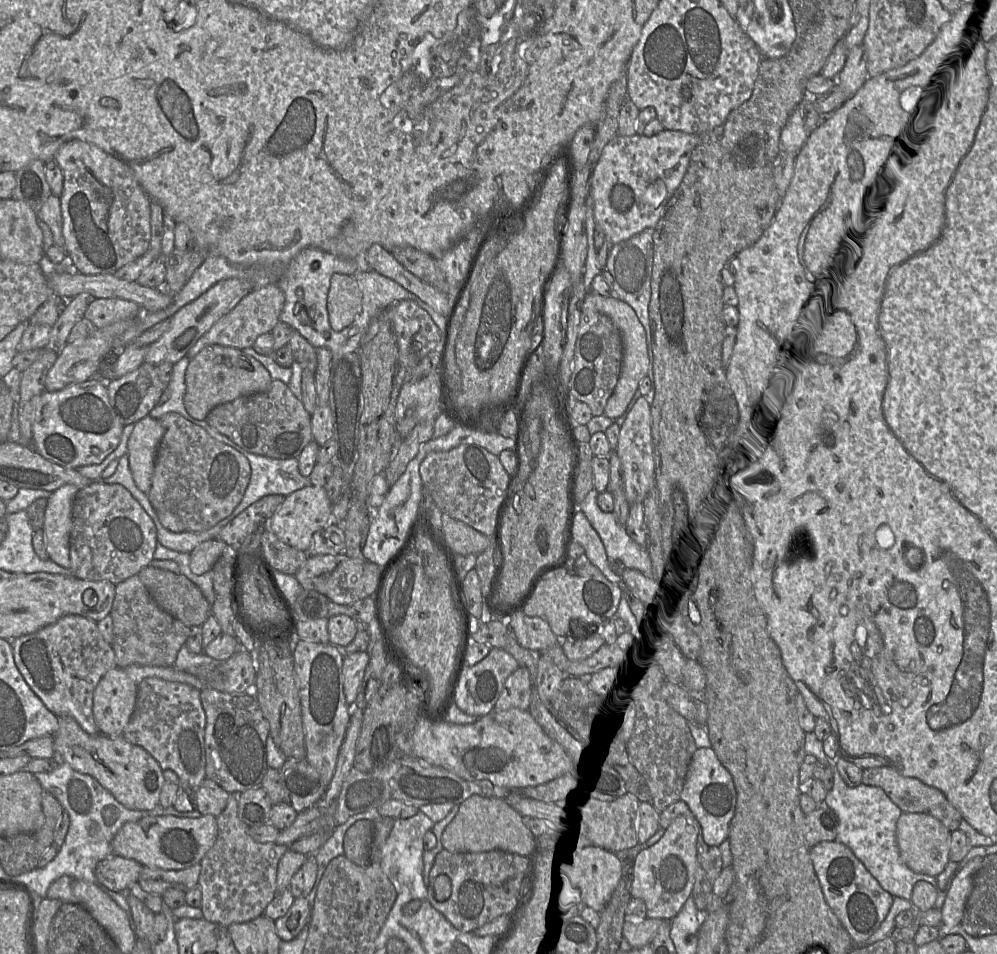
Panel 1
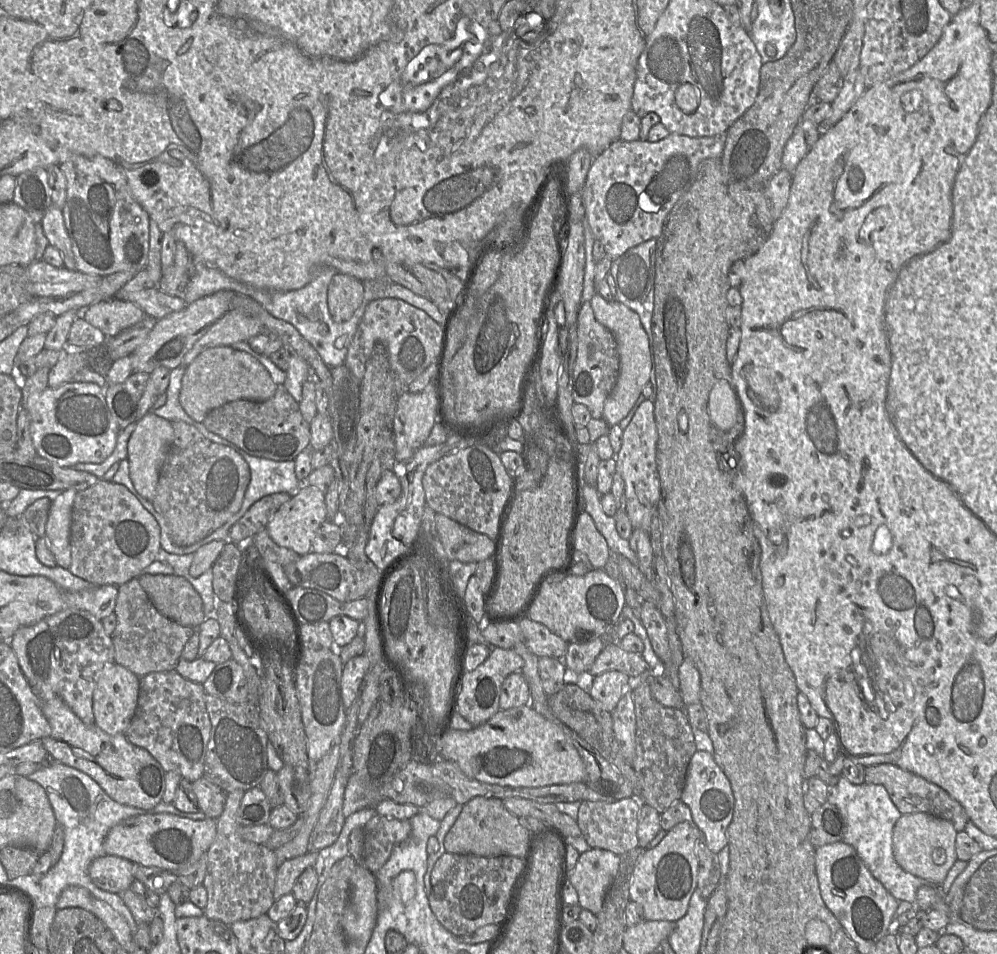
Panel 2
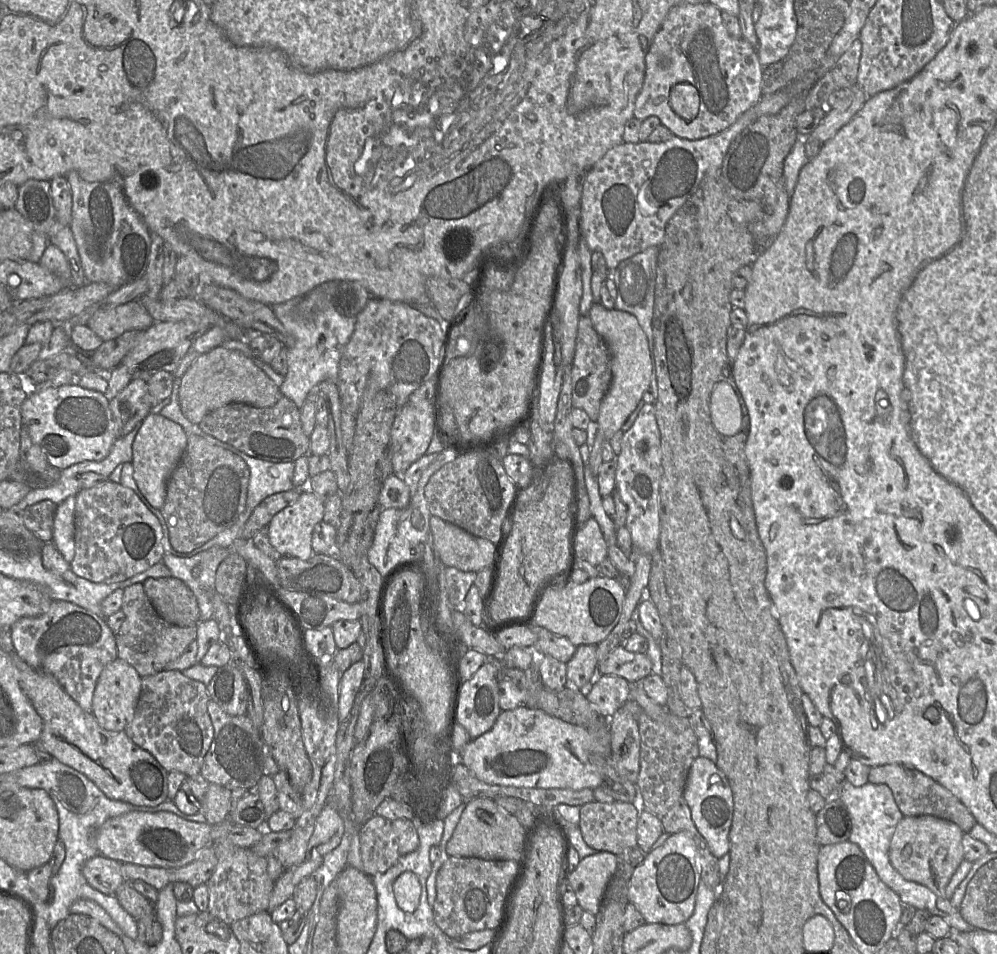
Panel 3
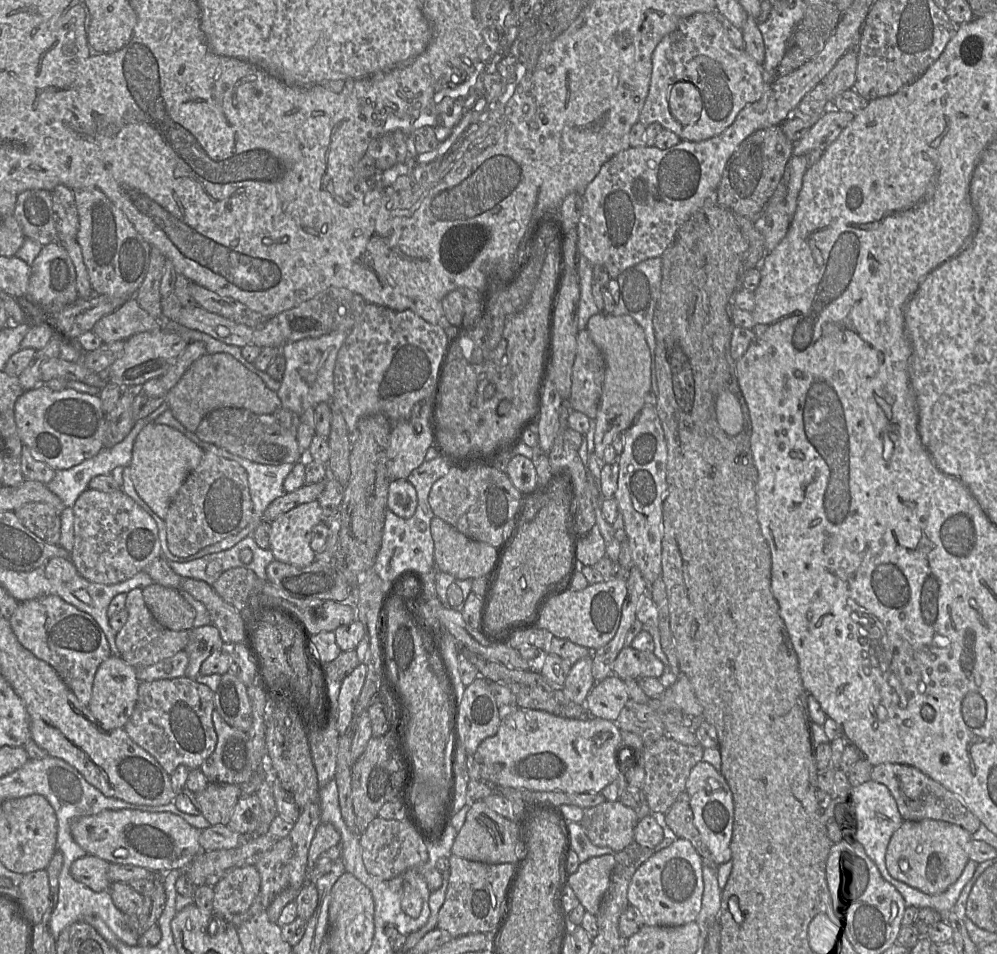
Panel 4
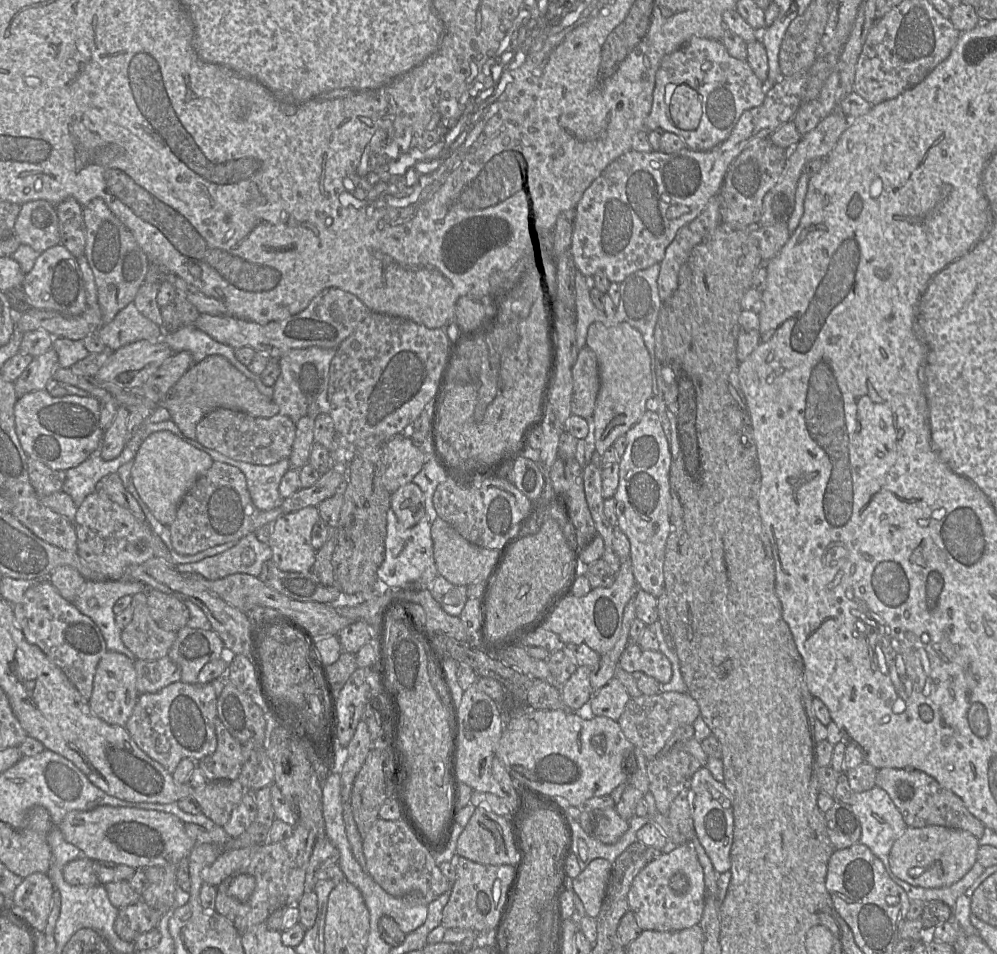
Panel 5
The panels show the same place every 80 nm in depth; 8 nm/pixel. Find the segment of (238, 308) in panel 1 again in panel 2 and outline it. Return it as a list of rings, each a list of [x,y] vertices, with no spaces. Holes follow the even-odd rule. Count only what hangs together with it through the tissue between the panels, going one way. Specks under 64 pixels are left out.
[[[229,310],[198,339],[183,357],[181,366],[187,367],[204,350],[218,346],[231,346],[237,342],[248,342],[262,333],[262,323],[238,310]]]

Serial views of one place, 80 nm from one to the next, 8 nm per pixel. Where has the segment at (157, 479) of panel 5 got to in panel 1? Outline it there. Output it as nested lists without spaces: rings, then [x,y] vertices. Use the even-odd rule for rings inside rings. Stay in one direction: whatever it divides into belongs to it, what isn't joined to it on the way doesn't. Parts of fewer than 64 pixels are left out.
[[[149,415],[135,423],[128,440],[128,461],[136,486],[148,494],[159,444],[164,435],[164,428],[158,419]]]

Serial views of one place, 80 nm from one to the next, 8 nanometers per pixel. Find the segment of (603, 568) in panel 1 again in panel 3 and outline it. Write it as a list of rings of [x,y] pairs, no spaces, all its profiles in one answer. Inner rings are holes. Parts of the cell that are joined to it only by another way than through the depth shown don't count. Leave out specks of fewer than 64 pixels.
[[[591,517],[583,525],[576,537],[577,558],[599,565],[607,557],[607,543],[597,521]]]

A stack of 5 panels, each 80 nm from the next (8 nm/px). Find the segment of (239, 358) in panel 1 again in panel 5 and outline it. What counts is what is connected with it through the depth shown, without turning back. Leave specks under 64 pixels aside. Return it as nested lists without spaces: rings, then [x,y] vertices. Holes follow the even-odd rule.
[[[211,355],[193,364],[168,390],[162,404],[183,435],[192,440],[196,439],[197,423],[206,414],[218,408],[262,418],[271,418],[279,413],[279,407],[273,399],[263,395],[253,381],[221,355]]]

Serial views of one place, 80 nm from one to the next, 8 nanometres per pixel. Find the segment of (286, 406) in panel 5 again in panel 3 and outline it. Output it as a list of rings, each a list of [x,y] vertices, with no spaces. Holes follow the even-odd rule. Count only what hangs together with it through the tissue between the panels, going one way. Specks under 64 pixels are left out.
[[[296,297],[271,306],[277,319],[293,336],[293,345],[287,348],[288,371],[279,387],[280,392],[292,400],[299,409],[311,391],[317,392],[317,386],[322,381],[332,381],[337,385],[340,358],[356,323],[356,317],[340,315],[332,301],[318,312],[297,313],[297,305],[302,298]]]

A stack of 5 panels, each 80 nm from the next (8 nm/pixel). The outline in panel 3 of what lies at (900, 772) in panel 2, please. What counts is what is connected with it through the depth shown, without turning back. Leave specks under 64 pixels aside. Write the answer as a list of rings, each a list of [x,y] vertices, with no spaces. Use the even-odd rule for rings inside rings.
[[[900,764],[871,767],[868,781],[873,784],[886,784],[891,789],[903,816],[936,816],[956,823],[964,833],[969,833],[978,823],[967,807],[951,791],[915,768]]]

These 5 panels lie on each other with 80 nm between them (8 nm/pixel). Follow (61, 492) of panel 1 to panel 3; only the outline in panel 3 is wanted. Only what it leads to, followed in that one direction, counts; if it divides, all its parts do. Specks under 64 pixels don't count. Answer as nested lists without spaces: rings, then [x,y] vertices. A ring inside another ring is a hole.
[[[69,496],[57,505],[53,524],[52,543],[68,563],[72,562],[75,554],[75,497]]]

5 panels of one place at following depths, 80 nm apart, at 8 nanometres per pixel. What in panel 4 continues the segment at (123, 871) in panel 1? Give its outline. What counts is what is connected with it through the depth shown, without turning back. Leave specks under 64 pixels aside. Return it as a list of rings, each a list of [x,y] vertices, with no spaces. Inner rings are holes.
[[[85,855],[74,861],[70,867],[71,876],[96,892],[109,891],[112,884],[108,877],[109,862],[94,856]]]

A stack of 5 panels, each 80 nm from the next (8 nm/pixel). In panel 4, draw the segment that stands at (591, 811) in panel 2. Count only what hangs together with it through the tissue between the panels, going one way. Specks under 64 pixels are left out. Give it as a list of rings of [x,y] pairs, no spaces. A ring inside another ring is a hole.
[[[608,801],[584,809],[582,825],[592,844],[620,852],[634,841],[637,812],[618,801]]]

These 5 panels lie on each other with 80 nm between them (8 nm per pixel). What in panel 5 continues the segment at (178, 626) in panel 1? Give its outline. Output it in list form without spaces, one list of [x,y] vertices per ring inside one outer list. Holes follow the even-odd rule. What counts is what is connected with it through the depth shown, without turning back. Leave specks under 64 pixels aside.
[[[146,591],[132,596],[133,617],[121,631],[121,640],[136,660],[158,660],[168,655],[177,633],[160,628],[152,619]]]

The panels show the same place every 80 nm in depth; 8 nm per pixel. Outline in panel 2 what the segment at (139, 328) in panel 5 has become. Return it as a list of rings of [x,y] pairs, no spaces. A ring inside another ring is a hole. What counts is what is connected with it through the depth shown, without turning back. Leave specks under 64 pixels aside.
[[[113,297],[90,305],[82,312],[82,317],[98,328],[107,339],[142,323],[147,316],[136,304]]]

